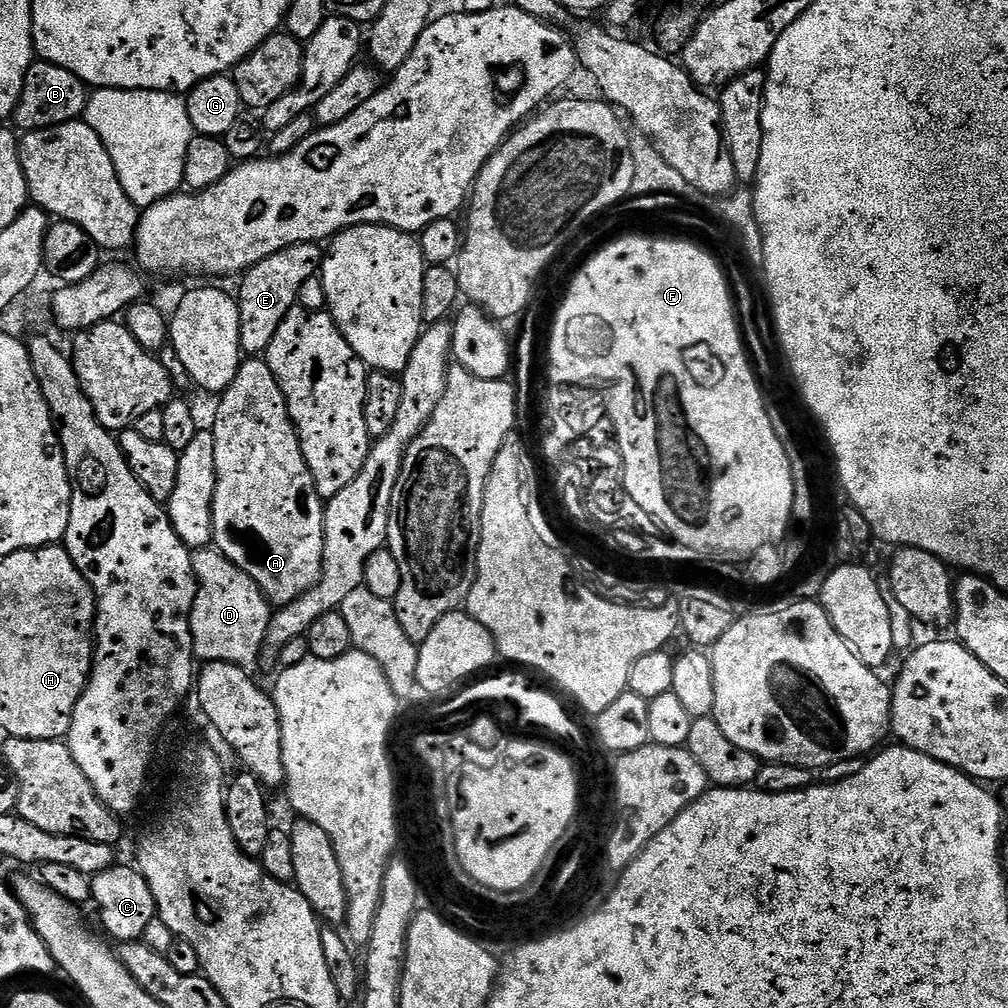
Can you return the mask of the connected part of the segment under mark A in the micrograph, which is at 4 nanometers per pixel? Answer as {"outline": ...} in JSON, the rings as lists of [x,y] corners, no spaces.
{"outline":[[[248,358],[240,365],[234,382],[225,392],[219,393],[220,405],[216,408],[216,421],[210,424],[214,434],[214,466],[216,467],[216,489],[212,503],[212,539],[214,548],[233,563],[238,570],[245,571],[260,587],[262,594],[272,606],[283,606],[302,598],[320,580],[324,565],[324,510],[325,501],[320,499],[314,478],[310,474],[310,466],[306,466],[306,458],[302,454],[300,435],[292,424],[292,419],[286,406],[286,398],[282,394],[282,386],[278,386],[278,378],[274,378],[274,370],[270,370],[267,359]]]}

